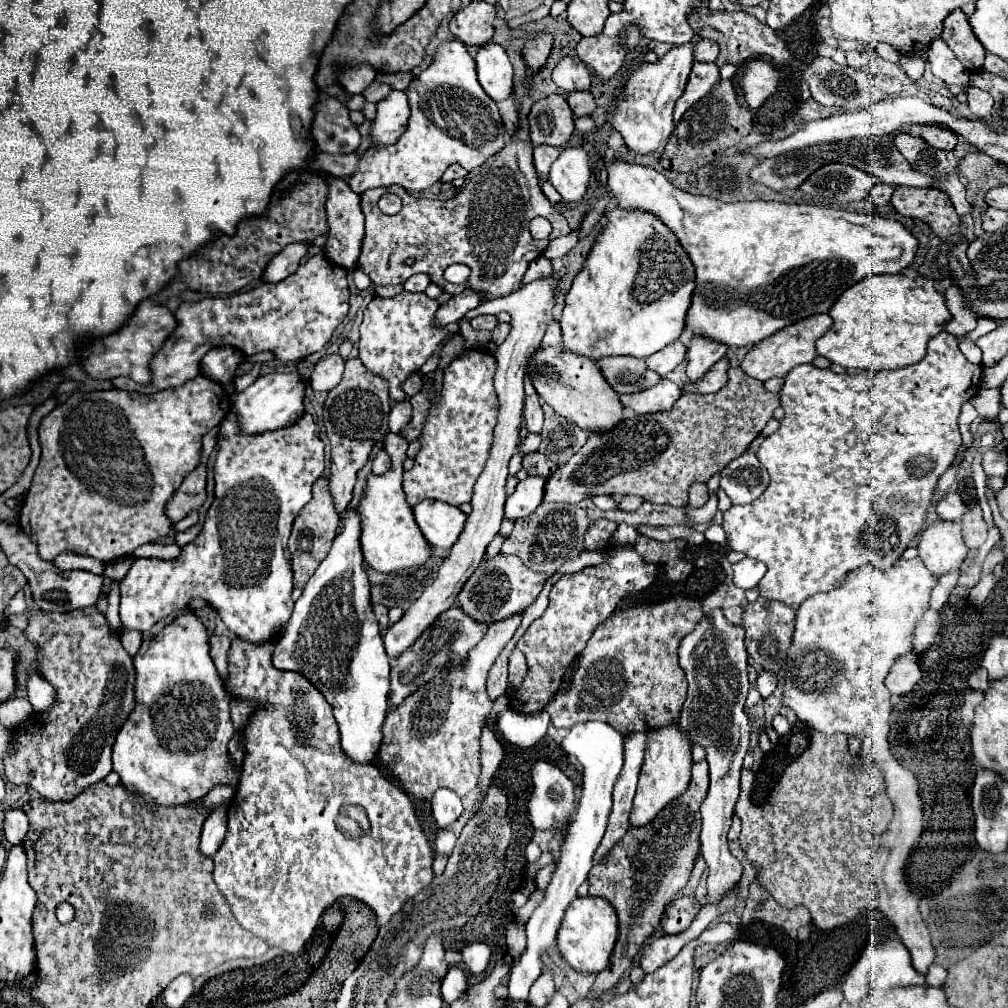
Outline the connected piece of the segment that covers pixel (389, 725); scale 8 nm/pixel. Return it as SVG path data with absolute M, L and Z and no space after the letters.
M509 617L507 621L499 621L495 625L489 625L485 637L467 653L467 659L457 665L449 663L443 671L439 671L431 681L427 681L423 687L419 687L415 693L411 693L403 703L395 709L391 709L383 723L383 741L379 747L379 763L391 771L391 779L399 781L403 791L417 801L429 803L437 789L445 787L455 791L459 797L465 797L469 791L475 789L481 765L479 765L479 737L485 721L489 719L495 703L485 693L485 679L495 663L497 655L505 647L505 643L513 637L515 629L521 623L519 617Z

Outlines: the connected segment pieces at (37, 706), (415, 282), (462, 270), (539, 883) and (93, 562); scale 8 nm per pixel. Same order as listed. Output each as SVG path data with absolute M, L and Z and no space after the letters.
M29 673L29 677L27 677L27 697L29 697L29 703L33 705L35 711L45 711L55 703L57 693L43 677L39 677L37 673Z
M421 273L421 275L411 275L411 277L403 283L403 289L405 289L405 291L411 291L411 293L415 293L415 291L425 291L429 283L431 283L429 277L423 275L423 273Z
M452 264L444 272L444 278L456 284L465 283L469 275L469 267L463 264Z
M554 864L547 865L541 868L535 877L535 884L537 889L545 890L549 881L551 880L551 873L553 873L553 869L555 868Z
M65 551L61 553L59 557L55 557L55 567L59 567L61 571L71 571L71 569L85 569L85 571L91 571L95 575L101 575L105 565L99 563L95 557L89 557L89 555L79 555L79 553L73 553L73 551Z

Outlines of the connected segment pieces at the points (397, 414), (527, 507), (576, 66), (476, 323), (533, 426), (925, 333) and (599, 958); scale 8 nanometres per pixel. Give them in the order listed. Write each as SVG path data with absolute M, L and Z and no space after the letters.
M399 401L391 407L389 413L389 429L393 433L399 433L411 419L411 403L409 401Z
M533 475L519 481L519 485L515 487L515 493L507 499L505 517L515 521L519 517L531 515L543 501L545 483L547 483L545 477L533 477Z
M563 57L553 69L553 81L559 89L571 91L587 91L591 85L591 75L587 65L577 57Z
M481 315L481 317L471 319L471 325L473 325L473 329L487 329L487 331L491 331L497 325L497 317L495 315Z
M525 377L525 411L523 411L523 421L525 421L525 429L529 433L541 433L541 425L543 425L543 409L539 403L539 395L535 393L533 385L531 385L531 377Z
M871 275L849 287L837 303L831 307L833 317L831 329L819 337L815 349L821 357L831 363L853 367L853 369L899 369L913 365L925 357L925 347L939 331L945 329L951 313L945 307L945 297L937 293L933 281L927 277L907 277L907 275Z
M577 897L571 901L571 907L567 909L559 933L557 933L557 951L561 957L581 973L599 973L607 967L611 951L615 947L617 939L617 913L611 903L605 899L595 897Z

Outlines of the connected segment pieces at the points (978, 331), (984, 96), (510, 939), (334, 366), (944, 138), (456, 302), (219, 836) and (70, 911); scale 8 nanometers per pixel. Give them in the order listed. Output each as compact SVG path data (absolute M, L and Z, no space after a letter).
M978 319L977 327L968 333L965 337L960 338L960 342L969 339L971 341L977 341L979 337L989 333L998 327L998 324L993 319Z
M967 87L967 105L971 109L971 113L979 119L989 117L991 107L993 107L993 97L987 91L975 89L975 87Z
M513 921L505 927L505 943L507 943L507 953L511 955L513 961L517 961L525 949L525 925Z
M337 353L325 355L313 367L313 373L309 377L311 389L313 391L331 391L335 385L339 385L341 377L343 377L343 367L345 367L345 361Z
M931 125L931 129L919 129L919 135L935 149L943 149L943 151L953 151L957 145L957 137L949 131L949 129L935 129L935 125Z
M465 289L459 295L453 295L447 303L443 303L437 313L435 313L435 325L449 325L449 323L457 323L467 311L475 309L477 305L481 305L479 295L473 289Z
M221 805L215 811L211 811L203 823L201 851L205 855L215 855L225 839L225 833L227 833L227 805Z
M61 903L57 910L56 915L60 923L69 923L73 920L75 911L69 903Z

